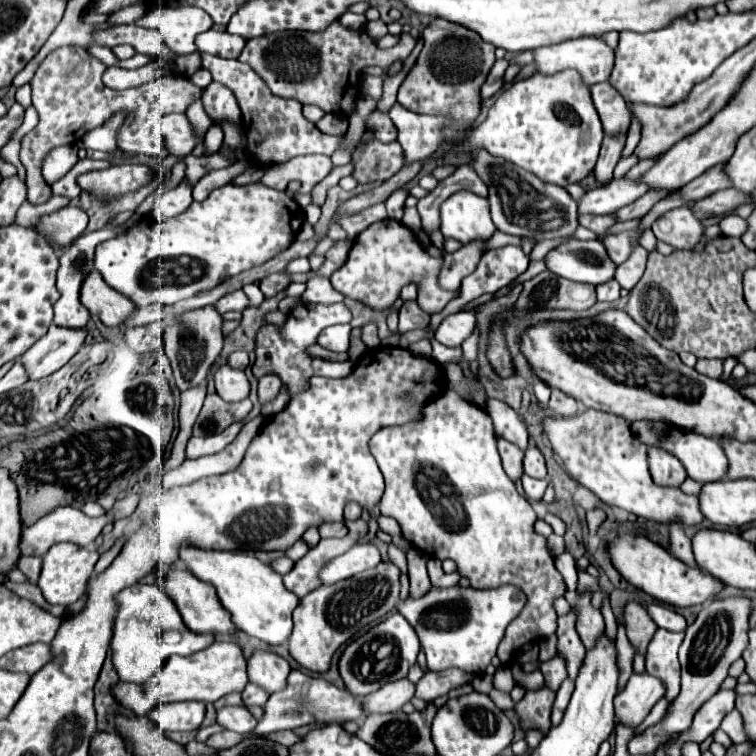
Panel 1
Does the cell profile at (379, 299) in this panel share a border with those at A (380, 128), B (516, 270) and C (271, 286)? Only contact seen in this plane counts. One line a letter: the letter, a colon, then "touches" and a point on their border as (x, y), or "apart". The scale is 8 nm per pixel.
A: apart
B: touches (445, 305)
C: apart

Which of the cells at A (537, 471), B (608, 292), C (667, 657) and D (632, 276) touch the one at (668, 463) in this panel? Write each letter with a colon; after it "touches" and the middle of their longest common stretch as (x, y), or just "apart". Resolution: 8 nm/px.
A: apart
B: apart
C: apart
D: apart

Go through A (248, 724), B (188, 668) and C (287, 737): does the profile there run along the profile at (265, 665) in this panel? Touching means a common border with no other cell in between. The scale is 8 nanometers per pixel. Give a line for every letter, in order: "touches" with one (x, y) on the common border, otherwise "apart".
A: apart
B: touches (246, 670)
C: apart

